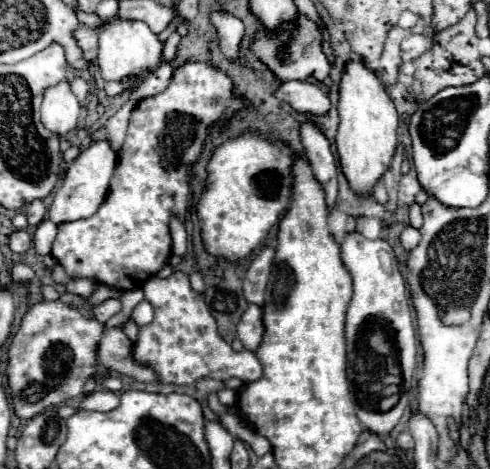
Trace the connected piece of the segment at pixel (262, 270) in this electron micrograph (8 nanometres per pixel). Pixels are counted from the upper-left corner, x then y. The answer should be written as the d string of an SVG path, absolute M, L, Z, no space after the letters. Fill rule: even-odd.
M264 248L250 264L246 278L244 278L244 298L250 304L258 304L262 306L264 302L264 288L266 288L266 280L270 276L270 268L272 268L272 258L274 258L274 250L272 248Z

